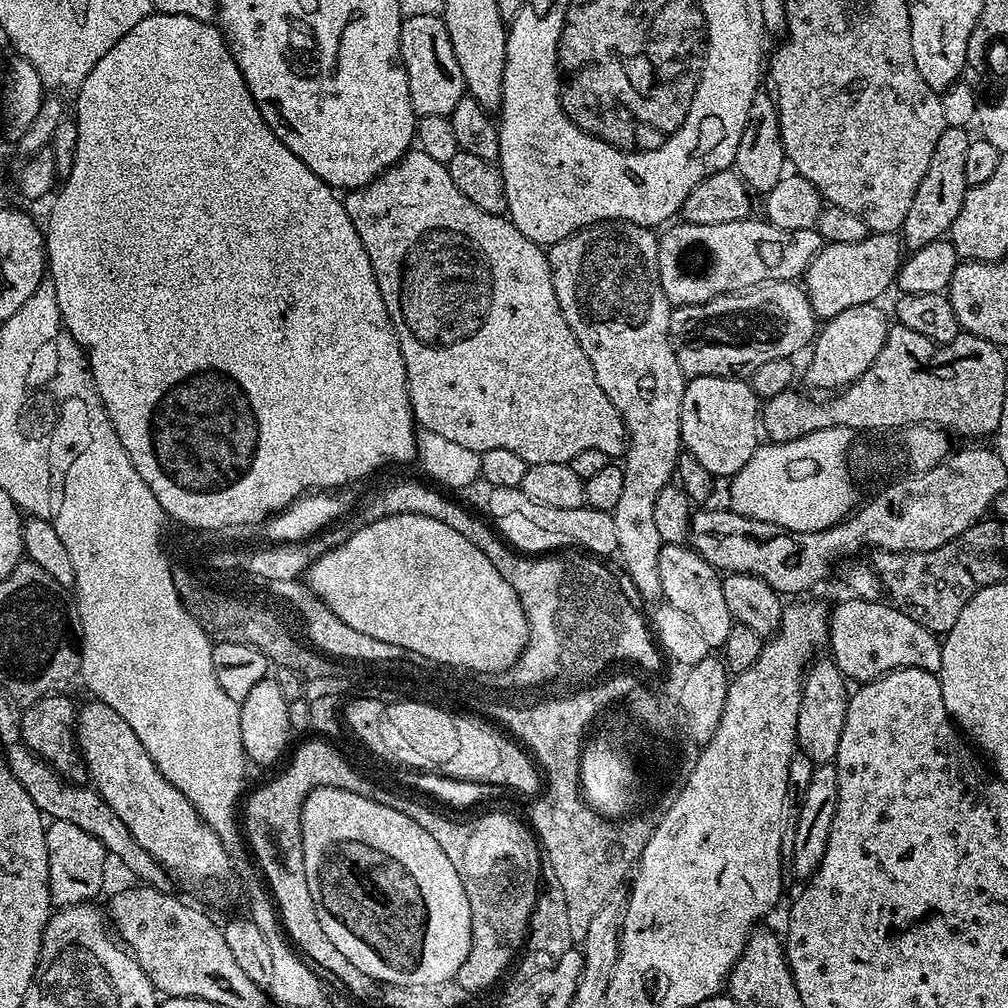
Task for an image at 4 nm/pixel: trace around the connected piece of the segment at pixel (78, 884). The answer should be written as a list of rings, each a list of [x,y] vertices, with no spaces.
[[[52,820],[45,827],[44,837],[48,847],[48,885],[53,905],[68,908],[71,904],[95,901],[104,884],[104,863],[110,860],[102,842],[69,820]]]

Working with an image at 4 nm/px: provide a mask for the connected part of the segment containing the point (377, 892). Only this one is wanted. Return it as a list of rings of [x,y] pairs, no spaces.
[[[315,788],[304,799],[300,811],[300,829],[302,830],[302,858],[306,866],[306,886],[310,886],[310,898],[314,898],[314,910],[318,910],[318,922],[322,922],[322,931],[326,938],[334,942],[334,947],[350,962],[350,966],[358,966],[362,974],[376,978],[382,982],[390,982],[394,986],[438,986],[455,981],[462,962],[466,962],[466,954],[470,954],[472,945],[472,919],[470,918],[470,902],[466,902],[466,890],[462,890],[462,878],[458,878],[458,870],[446,858],[446,854],[414,822],[414,818],[406,818],[402,810],[390,810],[382,802],[374,802],[357,792],[341,788]]]

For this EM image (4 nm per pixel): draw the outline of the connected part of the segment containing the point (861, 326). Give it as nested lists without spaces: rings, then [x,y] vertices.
[[[876,304],[852,306],[827,320],[815,337],[806,380],[814,388],[834,392],[847,387],[862,375],[878,356],[888,337],[890,320]]]

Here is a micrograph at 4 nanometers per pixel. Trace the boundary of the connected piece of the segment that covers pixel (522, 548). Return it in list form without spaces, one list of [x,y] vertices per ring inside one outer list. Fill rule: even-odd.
[[[493,488],[486,509],[497,533],[513,549],[524,554],[548,554],[554,550],[583,550],[596,558],[608,558],[618,546],[618,529],[610,512],[587,506],[578,509],[556,509],[532,501],[520,488]]]

